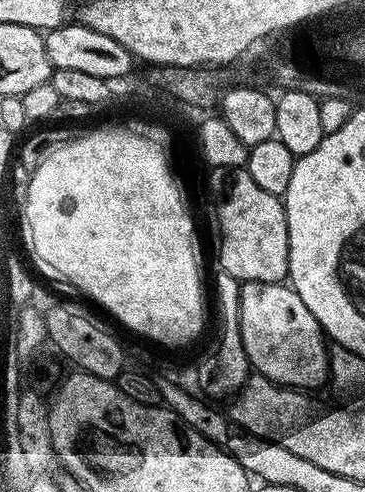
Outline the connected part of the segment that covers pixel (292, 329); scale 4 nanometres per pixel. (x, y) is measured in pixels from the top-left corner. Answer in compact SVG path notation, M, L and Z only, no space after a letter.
M243 282L240 283L239 296L239 328L243 348L249 357L250 367L256 373L270 378L278 386L300 388L312 391L312 386L321 386L329 378L329 350L326 335L321 325L311 316L311 308L303 304L303 300L293 291L292 285L279 282Z

